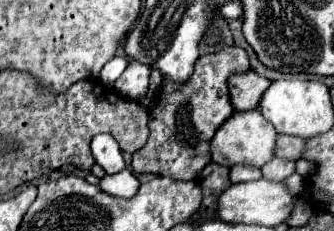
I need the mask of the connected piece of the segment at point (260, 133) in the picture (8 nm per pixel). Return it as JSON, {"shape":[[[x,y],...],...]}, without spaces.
{"shape":[[[235,110],[211,140],[211,160],[227,168],[231,168],[233,164],[247,164],[261,168],[275,156],[275,138],[277,132],[271,126],[271,122],[265,120],[261,110],[249,110],[247,114],[239,114],[239,110]]]}

